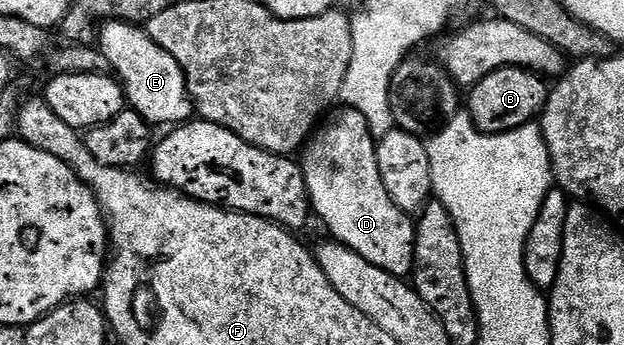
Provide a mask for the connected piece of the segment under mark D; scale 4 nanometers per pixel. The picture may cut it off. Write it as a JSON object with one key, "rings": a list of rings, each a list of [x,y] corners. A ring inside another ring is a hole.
{"rings":[[[343,105],[340,108],[312,134],[301,151],[301,166],[312,212],[317,219],[319,215],[334,242],[343,243],[350,251],[356,251],[365,257],[365,261],[377,265],[377,269],[385,269],[391,275],[400,277],[410,276],[415,270],[415,223],[408,212],[393,205],[393,197],[389,197],[385,181],[381,181],[381,169],[377,165],[375,152],[377,139],[371,136],[374,135],[373,129],[356,107]]]}

